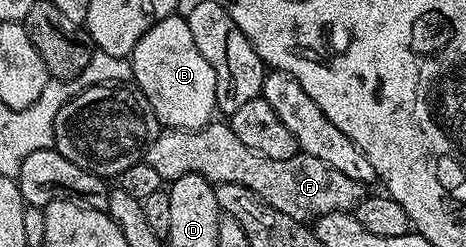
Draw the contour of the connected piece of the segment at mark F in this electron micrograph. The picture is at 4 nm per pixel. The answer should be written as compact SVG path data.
M225 121L209 122L197 131L165 129L161 133L152 136L143 159L151 165L151 169L155 169L155 173L159 173L162 181L195 173L214 185L243 185L243 189L252 191L263 202L302 221L308 220L308 215L316 217L332 211L352 212L367 194L366 184L339 173L339 169L331 169L331 165L327 165L327 161L319 161L319 157L299 153L290 159L275 161L271 157L263 157L263 153L255 153L255 149L247 149Z

